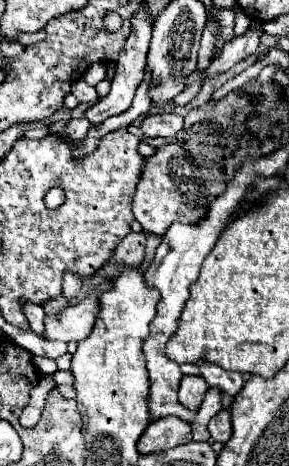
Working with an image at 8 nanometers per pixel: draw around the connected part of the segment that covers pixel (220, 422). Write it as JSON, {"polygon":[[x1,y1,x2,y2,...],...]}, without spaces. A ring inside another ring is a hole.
{"polygon":[[220,410,208,424,210,436,216,442,228,442,232,436,232,424,230,424,230,412,228,410]]}

